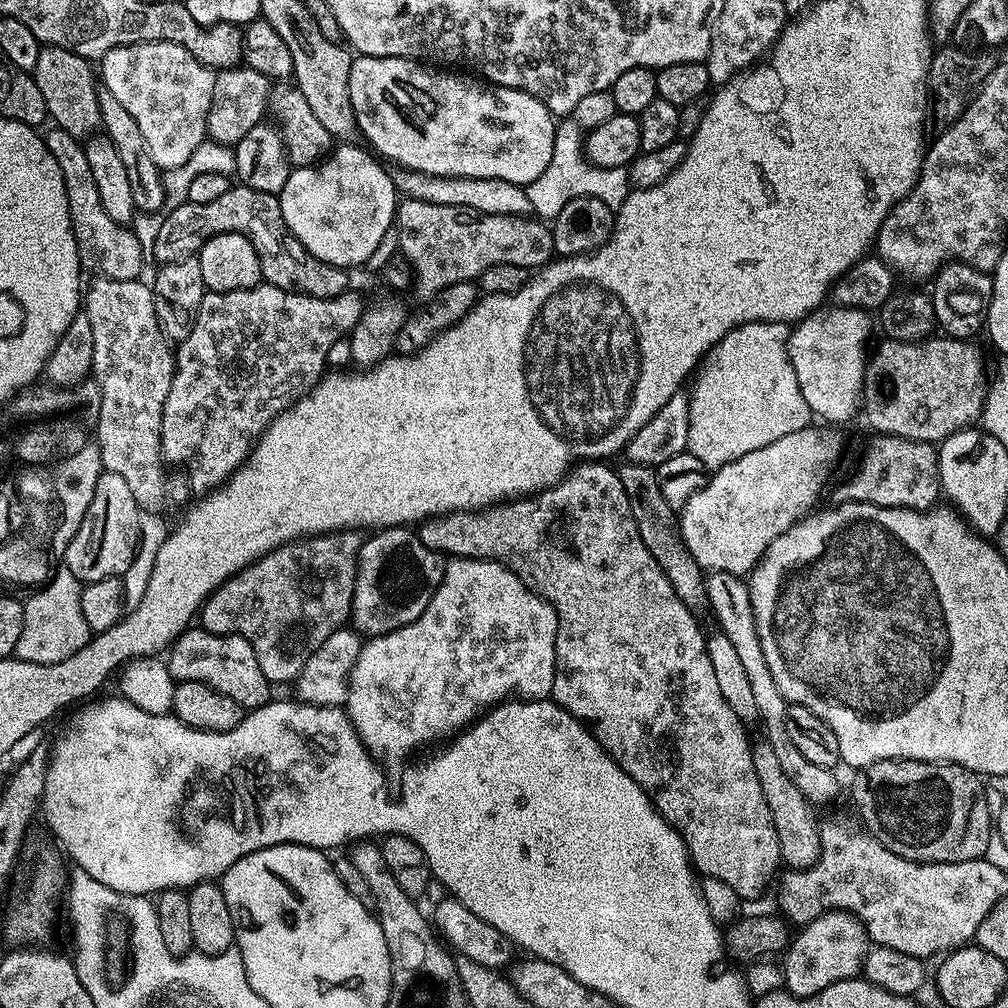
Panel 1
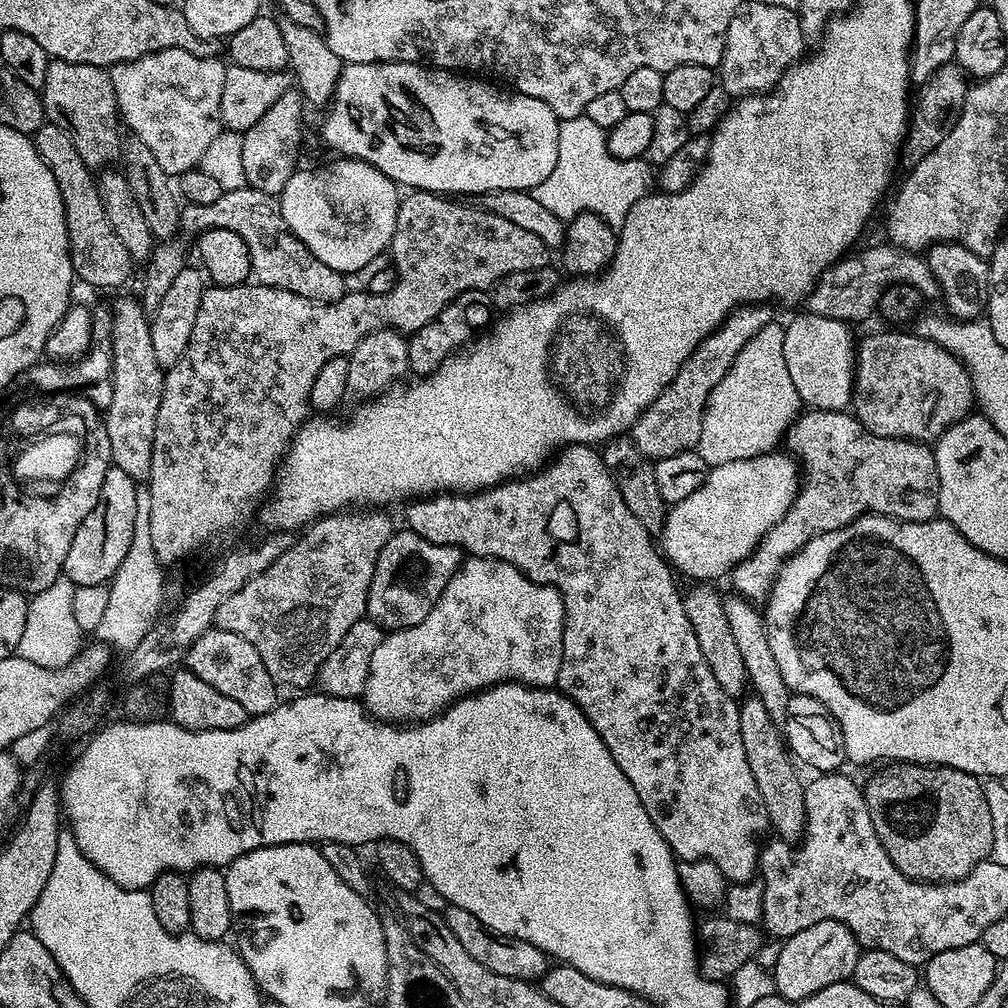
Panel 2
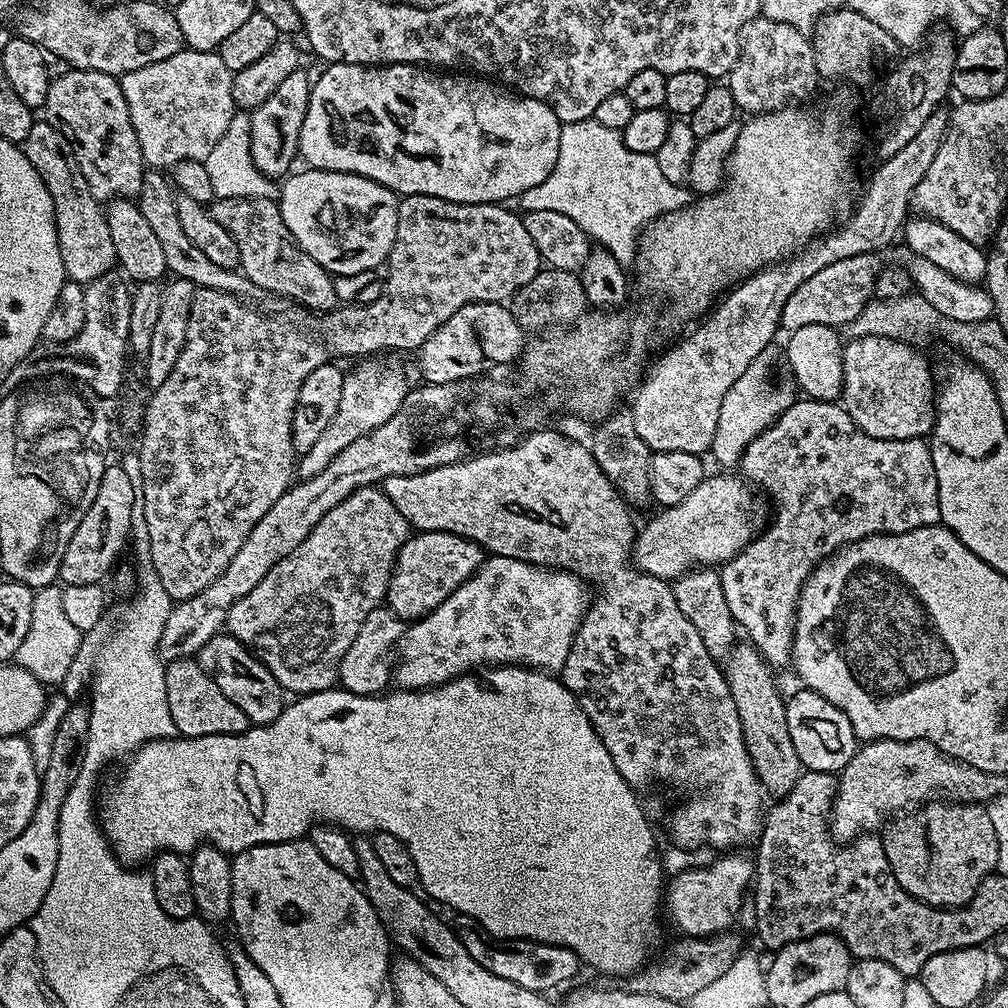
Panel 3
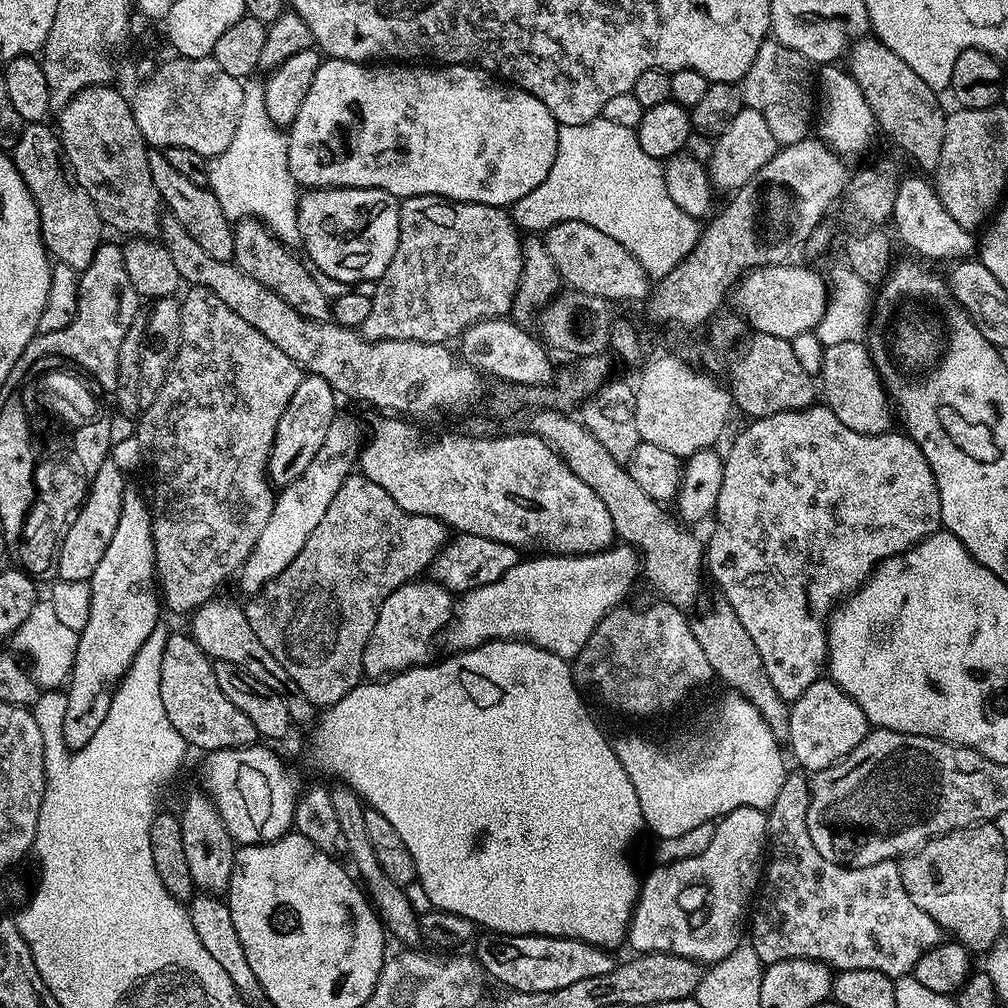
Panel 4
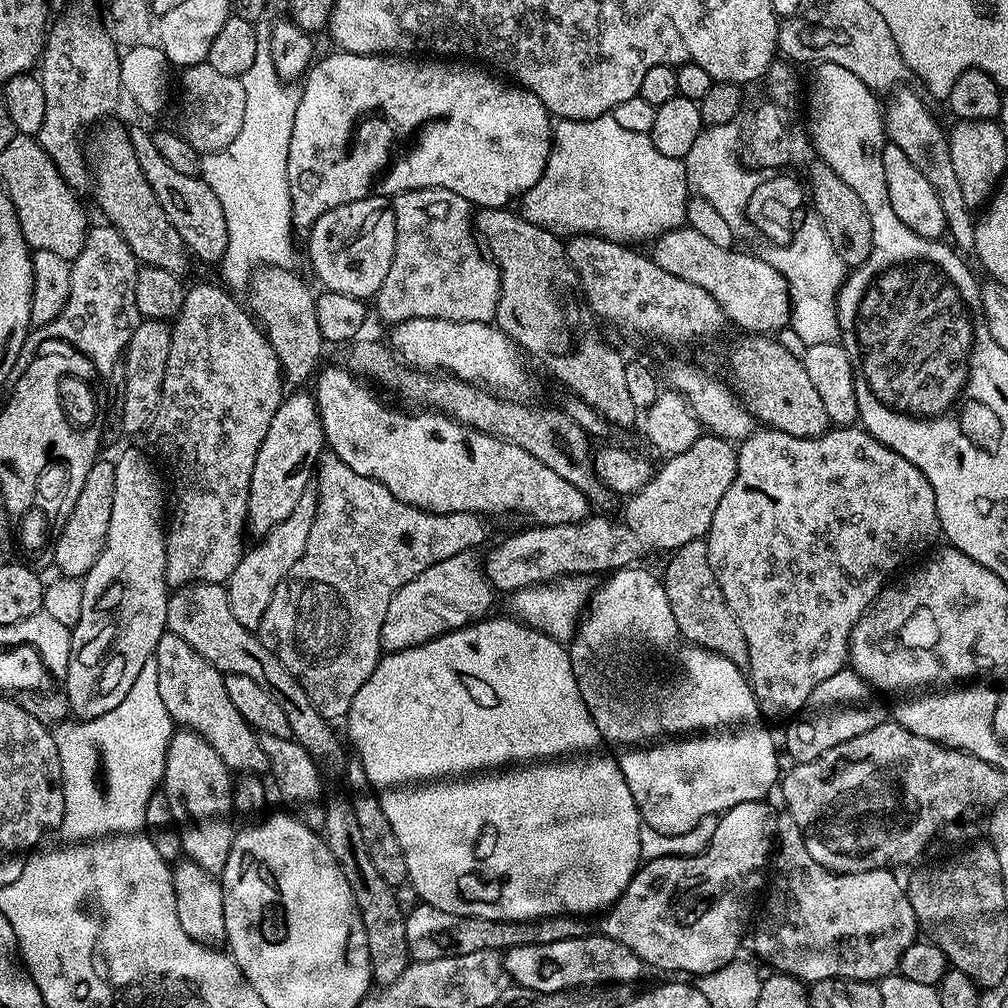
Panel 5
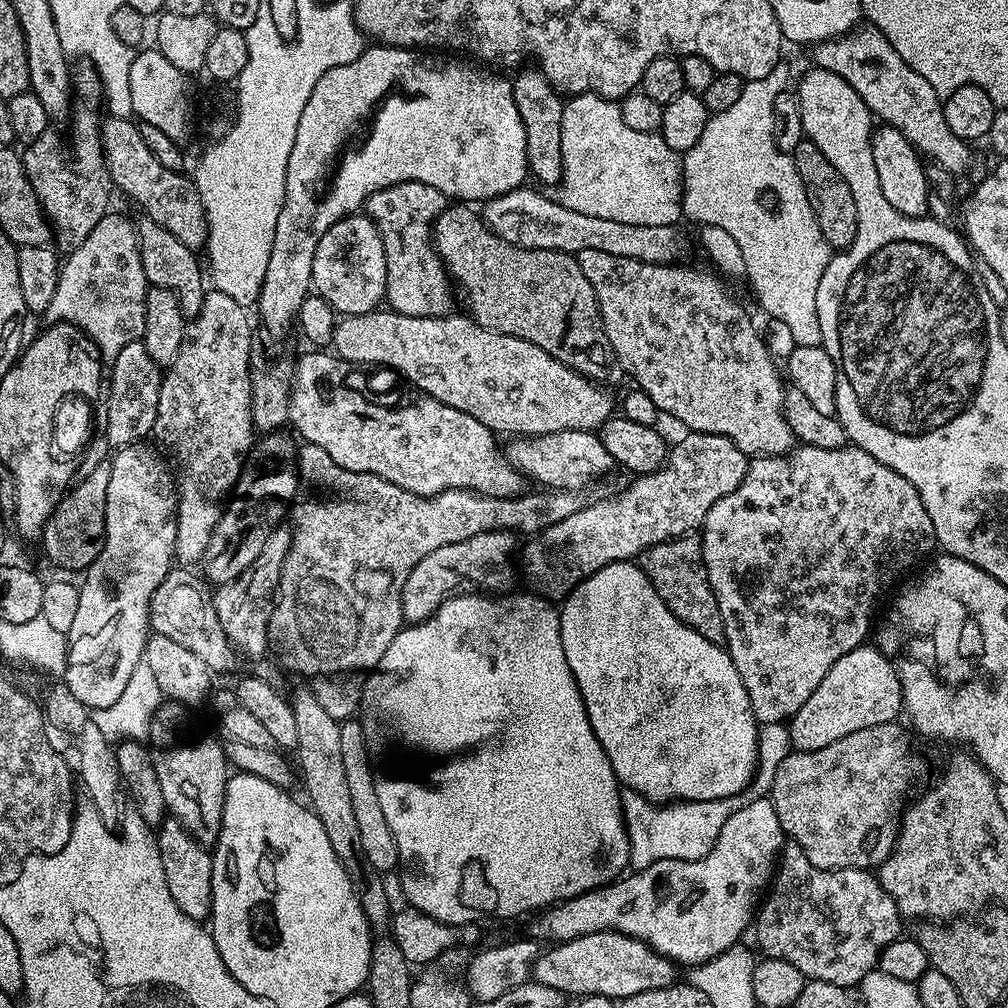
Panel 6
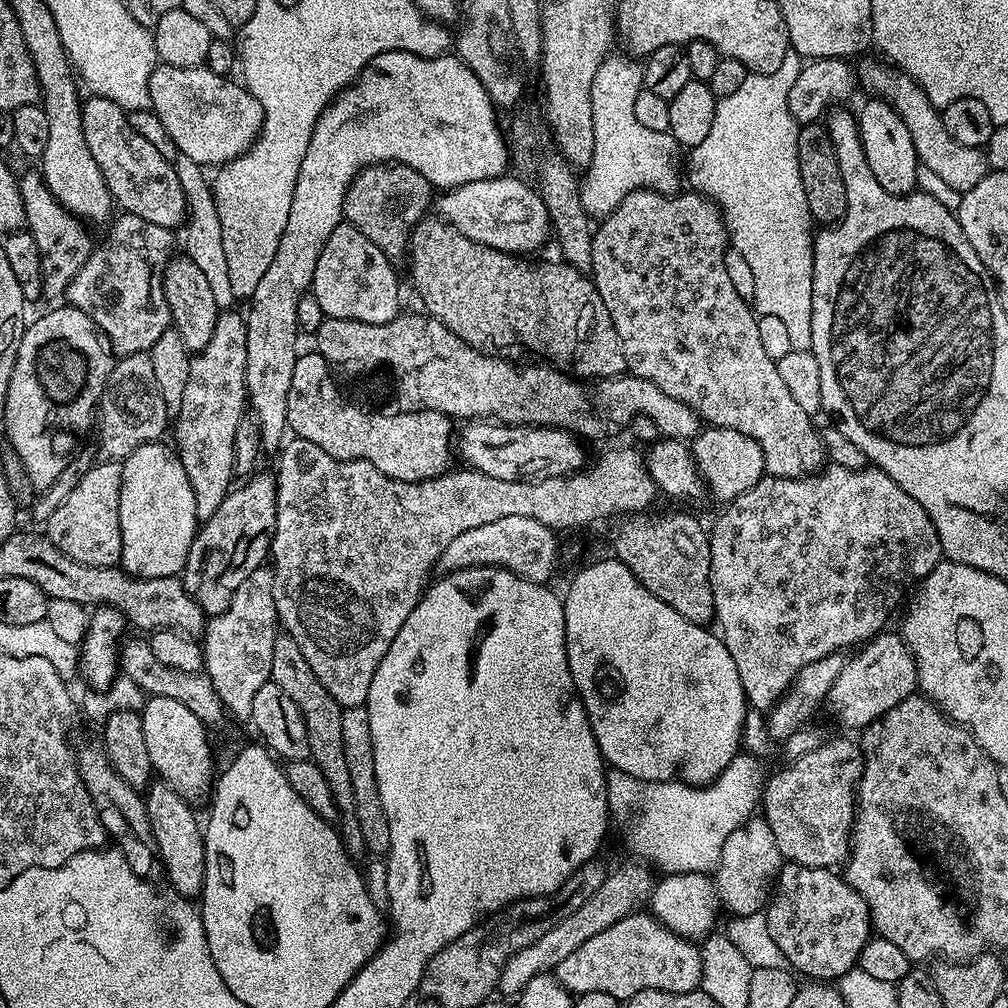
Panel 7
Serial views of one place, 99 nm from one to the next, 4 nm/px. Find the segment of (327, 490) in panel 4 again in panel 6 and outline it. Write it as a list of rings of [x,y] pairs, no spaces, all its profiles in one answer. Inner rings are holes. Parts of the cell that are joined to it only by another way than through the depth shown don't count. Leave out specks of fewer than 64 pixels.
[[[281,526],[275,528],[270,534],[270,538],[266,538],[261,552],[258,553],[258,558],[254,558],[254,562],[249,568],[242,574],[238,574],[238,578],[221,583],[219,585],[221,588],[215,589],[212,601],[218,610],[218,622],[222,622],[222,630],[226,630],[229,642],[232,643],[233,648],[241,657],[260,656],[263,652],[267,653],[269,651],[268,631],[270,630],[272,605],[276,603],[276,591],[282,578],[282,566],[286,562],[286,554],[290,554],[291,545],[291,527]]]

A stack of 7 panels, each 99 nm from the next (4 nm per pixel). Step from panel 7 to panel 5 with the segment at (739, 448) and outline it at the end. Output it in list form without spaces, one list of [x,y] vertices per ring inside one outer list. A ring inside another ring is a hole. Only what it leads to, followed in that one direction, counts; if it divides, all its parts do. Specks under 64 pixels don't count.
[[[701,434],[686,450],[669,455],[664,465],[653,471],[652,477],[640,492],[627,497],[623,501],[624,513],[620,520],[607,520],[607,515],[592,514],[587,520],[576,524],[541,524],[528,526],[525,532],[517,536],[508,536],[501,544],[496,544],[488,553],[483,553],[482,563],[486,578],[497,593],[511,594],[520,588],[529,588],[535,584],[546,584],[549,580],[559,580],[562,576],[595,577],[595,572],[611,573],[617,568],[635,565],[639,556],[647,552],[671,553],[677,548],[686,546],[686,542],[707,537],[710,522],[714,518],[714,510],[718,510],[718,502],[722,502],[722,494],[730,490],[730,482],[734,482],[736,473],[737,449],[721,436]]]

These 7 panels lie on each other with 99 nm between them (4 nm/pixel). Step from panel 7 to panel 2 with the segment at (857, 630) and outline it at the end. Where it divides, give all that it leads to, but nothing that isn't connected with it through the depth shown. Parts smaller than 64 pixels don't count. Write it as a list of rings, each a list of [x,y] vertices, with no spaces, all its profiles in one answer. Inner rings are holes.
[[[804,410],[788,426],[787,451],[802,465],[802,483],[788,513],[765,534],[752,555],[737,564],[730,573],[735,595],[753,602],[764,602],[772,593],[772,583],[780,567],[799,552],[810,538],[823,532],[846,526],[859,516],[893,516],[896,520],[934,520],[940,510],[940,479],[936,453],[927,443],[918,440],[899,440],[874,434],[864,427],[851,411],[822,412]]]

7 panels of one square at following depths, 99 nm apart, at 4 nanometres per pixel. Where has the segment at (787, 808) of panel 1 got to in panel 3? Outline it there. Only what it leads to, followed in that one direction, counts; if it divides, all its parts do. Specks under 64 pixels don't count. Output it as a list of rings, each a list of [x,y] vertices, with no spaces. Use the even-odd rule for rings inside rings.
[[[744,642],[733,648],[732,653],[726,657],[723,669],[730,694],[734,698],[734,706],[738,710],[738,718],[742,722],[746,750],[760,785],[772,798],[790,794],[790,790],[794,790],[794,782],[798,782],[802,765],[798,750],[794,750],[794,742],[790,739],[790,726],[786,726],[785,693],[780,693],[775,680],[768,673],[769,665],[751,643]]]

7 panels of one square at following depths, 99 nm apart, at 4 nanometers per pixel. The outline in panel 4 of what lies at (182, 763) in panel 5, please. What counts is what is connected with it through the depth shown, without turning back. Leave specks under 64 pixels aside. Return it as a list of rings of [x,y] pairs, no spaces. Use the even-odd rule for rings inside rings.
[[[197,790],[185,798],[184,805],[178,809],[178,815],[182,826],[182,843],[186,849],[186,863],[190,869],[190,878],[194,878],[196,887],[201,893],[227,893],[238,845],[232,839],[230,830],[226,830],[226,822],[222,822],[222,814],[218,814],[207,792]]]

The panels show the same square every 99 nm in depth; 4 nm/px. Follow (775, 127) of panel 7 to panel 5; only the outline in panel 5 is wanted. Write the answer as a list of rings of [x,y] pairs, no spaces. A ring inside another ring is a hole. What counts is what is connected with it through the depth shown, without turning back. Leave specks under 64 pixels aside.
[[[733,122],[713,128],[705,127],[698,138],[694,138],[690,154],[686,154],[683,159],[689,189],[714,206],[714,210],[718,210],[719,216],[725,220],[726,226],[730,226],[736,238],[753,235],[754,229],[748,222],[747,203],[762,179],[759,171],[742,163],[742,128],[740,132],[738,125]],[[808,214],[804,221],[803,219],[799,221],[798,230],[794,232],[793,240],[788,245],[772,246],[768,250],[768,253],[763,253],[763,259],[770,266],[774,266],[774,270],[778,270],[778,274],[782,274],[782,278],[788,283],[789,293],[794,297],[790,327],[797,332],[806,345],[835,341],[838,336],[836,308],[828,308],[828,304],[836,304],[836,293],[844,284],[846,266],[842,262],[842,258],[838,258],[838,250],[834,250],[834,242],[830,242],[830,234],[826,234],[820,219],[814,214]]]

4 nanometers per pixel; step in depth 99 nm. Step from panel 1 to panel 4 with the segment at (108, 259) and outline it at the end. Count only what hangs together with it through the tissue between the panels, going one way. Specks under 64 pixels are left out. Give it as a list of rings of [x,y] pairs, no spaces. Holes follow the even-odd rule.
[[[25,123],[22,134],[10,155],[18,174],[26,182],[40,215],[40,233],[44,239],[44,247],[48,249],[53,261],[71,268],[82,270],[90,266],[94,254],[101,246],[106,225],[100,219],[94,202],[90,202],[90,194],[82,190],[76,176],[68,166],[64,157],[64,148],[60,145],[59,135],[48,129],[47,123]]]

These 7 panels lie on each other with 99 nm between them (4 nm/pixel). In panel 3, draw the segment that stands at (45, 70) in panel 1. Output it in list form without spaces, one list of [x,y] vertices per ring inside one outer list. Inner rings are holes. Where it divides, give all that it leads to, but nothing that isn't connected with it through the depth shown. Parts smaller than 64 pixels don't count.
[[[85,68],[64,71],[68,72],[62,73],[57,80],[55,77],[48,85],[46,102],[42,109],[43,119],[67,138],[68,145],[71,146],[74,158],[78,162],[78,170],[82,170],[82,178],[86,178],[96,200],[107,202],[117,198],[139,197],[146,165],[142,146],[138,142],[138,134],[134,130],[134,122],[130,122],[130,110],[126,106],[126,98],[122,94],[119,79],[110,74]]]

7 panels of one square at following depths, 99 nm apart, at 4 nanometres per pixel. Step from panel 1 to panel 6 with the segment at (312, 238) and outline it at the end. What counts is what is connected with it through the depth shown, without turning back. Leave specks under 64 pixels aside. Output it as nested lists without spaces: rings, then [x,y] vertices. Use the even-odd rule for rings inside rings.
[[[363,215],[361,220],[356,219],[360,218],[345,218],[328,228],[322,242],[318,242],[316,251],[315,291],[322,294],[334,312],[341,317],[377,311],[386,300],[386,254],[382,250],[380,229],[368,215]]]

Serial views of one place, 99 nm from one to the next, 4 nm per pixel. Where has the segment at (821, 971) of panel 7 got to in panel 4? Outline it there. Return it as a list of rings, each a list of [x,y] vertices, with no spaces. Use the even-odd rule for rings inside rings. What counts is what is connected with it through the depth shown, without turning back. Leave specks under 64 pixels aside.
[[[789,771],[785,775],[782,790],[778,790],[778,798],[774,798],[771,808],[766,812],[766,867],[762,873],[762,887],[750,916],[752,948],[765,966],[786,959],[806,958],[823,960],[825,964],[842,972],[878,970],[893,978],[909,975],[918,958],[922,958],[922,954],[926,954],[926,950],[935,944],[941,943],[942,929],[938,922],[934,922],[934,918],[930,918],[930,914],[926,914],[926,910],[918,910],[910,894],[906,894],[897,861],[874,862],[872,866],[861,868],[843,868],[840,864],[826,862],[826,858],[814,850],[814,842],[810,842],[810,830],[806,830],[810,780],[807,775],[796,772]]]

